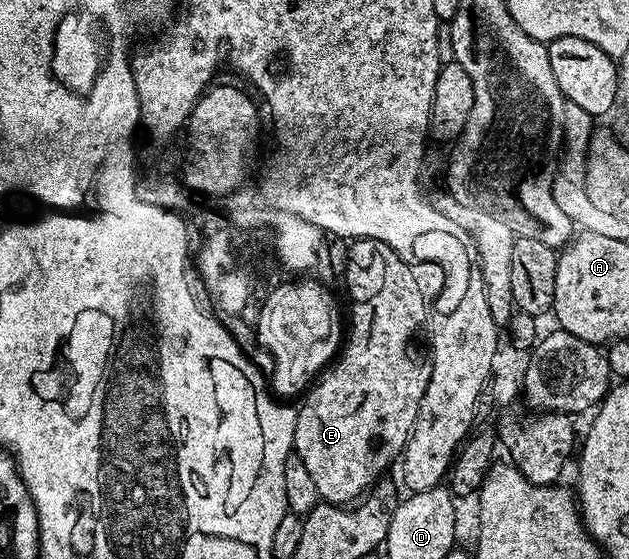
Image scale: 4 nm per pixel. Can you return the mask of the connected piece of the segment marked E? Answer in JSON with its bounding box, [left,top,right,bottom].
[292,238,432,504]

